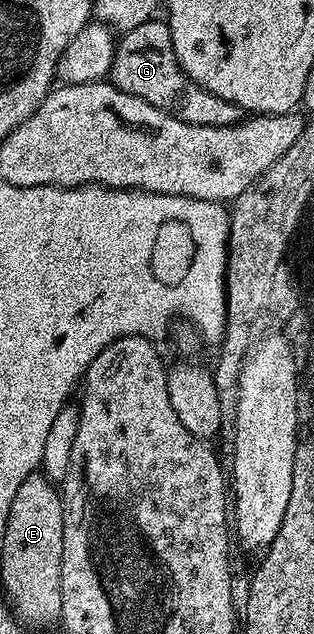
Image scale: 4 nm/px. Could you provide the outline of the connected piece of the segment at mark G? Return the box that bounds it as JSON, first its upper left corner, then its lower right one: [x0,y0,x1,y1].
[110,21,242,126]

